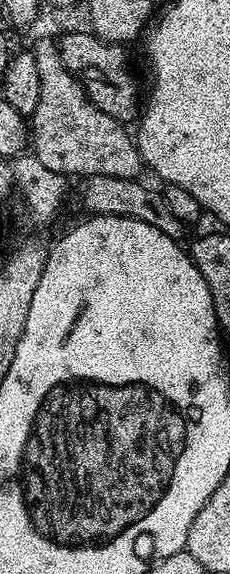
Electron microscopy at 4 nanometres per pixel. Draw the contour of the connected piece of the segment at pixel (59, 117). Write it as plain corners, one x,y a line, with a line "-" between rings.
48,38
41,40
37,46
34,46
34,53
38,60
38,76
41,77
42,81
40,84
40,95
38,95
38,108
30,116
30,150
33,155
36,156
42,164
65,176
72,176
72,174
80,174
81,179
89,178
90,176
118,176
119,178
134,178
139,179
141,177
140,170
142,171
142,163
140,161
140,149
136,147
133,135
127,134
125,123
114,120
106,112
102,112
102,108
98,108
98,104
94,104
90,100
90,96
86,96
86,92
82,88
82,84
79,80
73,76
70,71
66,68
66,64
62,60
60,55
60,47
55,41
52,42

